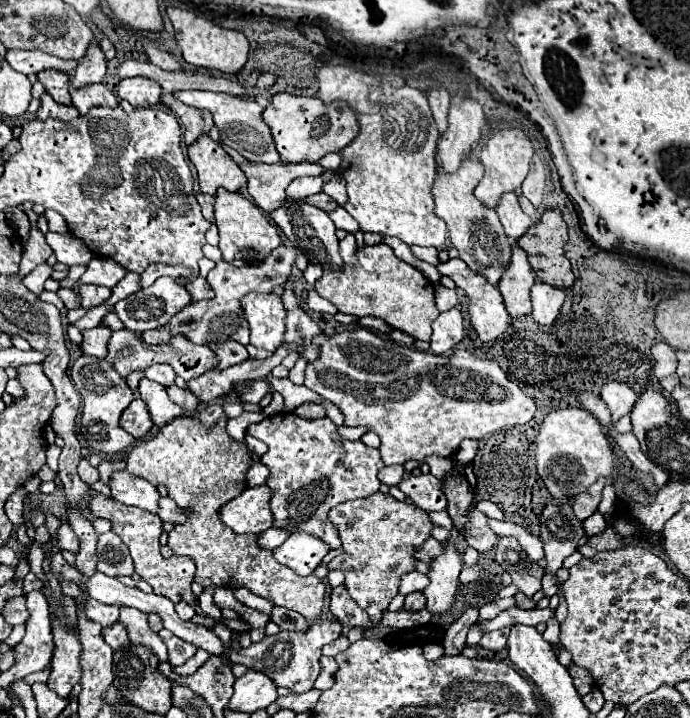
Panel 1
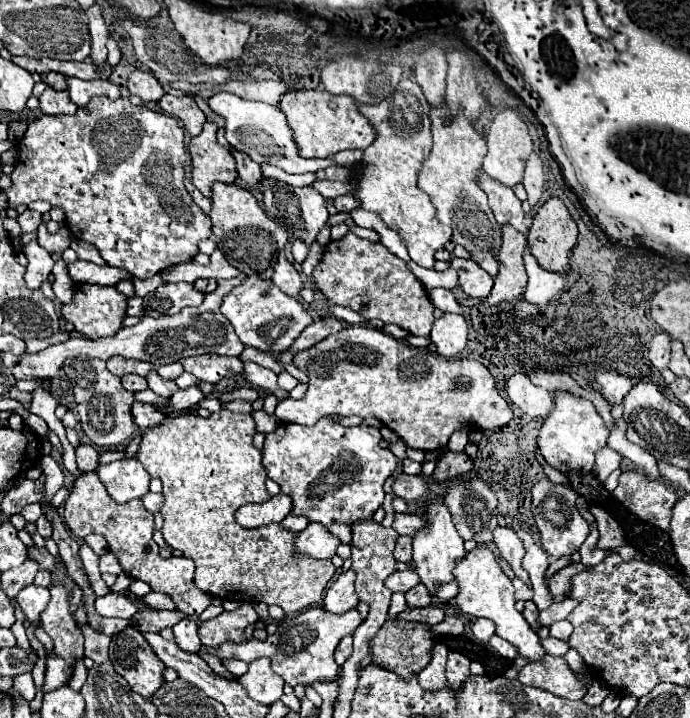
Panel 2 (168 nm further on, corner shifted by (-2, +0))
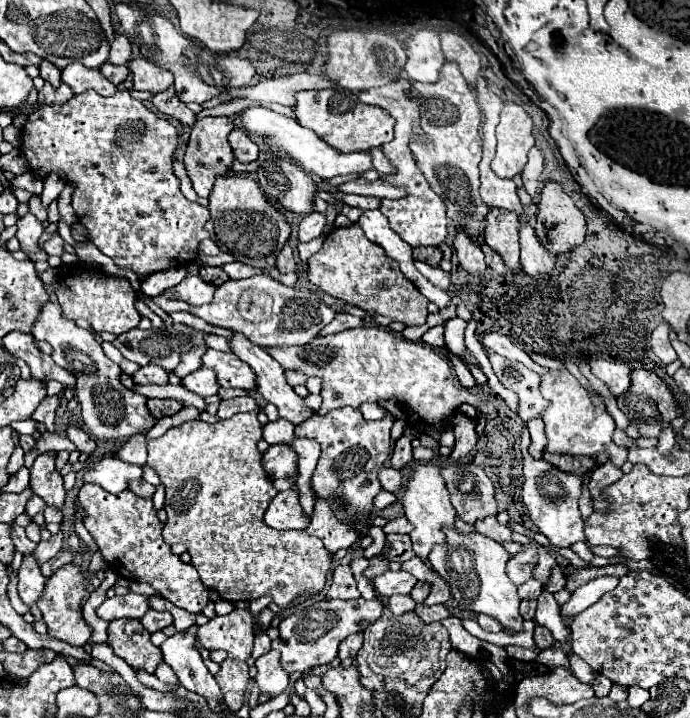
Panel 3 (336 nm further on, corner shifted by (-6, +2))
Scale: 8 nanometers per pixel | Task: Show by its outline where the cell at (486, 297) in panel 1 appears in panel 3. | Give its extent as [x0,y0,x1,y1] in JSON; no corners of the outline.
[455,228,487,276]

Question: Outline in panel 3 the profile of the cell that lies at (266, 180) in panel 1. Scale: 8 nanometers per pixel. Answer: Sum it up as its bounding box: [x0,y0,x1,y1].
[229,128,259,162]

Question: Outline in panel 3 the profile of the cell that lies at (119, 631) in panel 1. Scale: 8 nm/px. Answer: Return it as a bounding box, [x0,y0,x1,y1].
[31,452,67,510]

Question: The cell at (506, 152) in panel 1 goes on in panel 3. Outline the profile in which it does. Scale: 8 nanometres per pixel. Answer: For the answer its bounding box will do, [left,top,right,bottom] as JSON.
[491,102,535,178]

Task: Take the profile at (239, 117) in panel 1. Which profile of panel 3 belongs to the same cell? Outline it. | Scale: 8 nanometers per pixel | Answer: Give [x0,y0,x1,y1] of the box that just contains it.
[241,106,373,178]

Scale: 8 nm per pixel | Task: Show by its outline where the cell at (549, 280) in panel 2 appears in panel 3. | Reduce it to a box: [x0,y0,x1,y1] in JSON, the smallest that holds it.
[519,224,555,276]

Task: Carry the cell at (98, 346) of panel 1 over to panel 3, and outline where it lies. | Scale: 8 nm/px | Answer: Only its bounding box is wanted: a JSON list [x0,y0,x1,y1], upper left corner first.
[55,270,141,336]

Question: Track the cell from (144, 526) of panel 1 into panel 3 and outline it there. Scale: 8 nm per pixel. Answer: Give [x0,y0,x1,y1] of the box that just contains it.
[79,484,211,614]

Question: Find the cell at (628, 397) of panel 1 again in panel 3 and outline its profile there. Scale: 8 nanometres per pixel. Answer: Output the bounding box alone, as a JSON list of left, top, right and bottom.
[591,360,631,396]

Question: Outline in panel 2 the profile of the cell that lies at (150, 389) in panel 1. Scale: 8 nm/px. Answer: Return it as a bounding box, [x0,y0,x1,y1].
[161,386,205,414]

